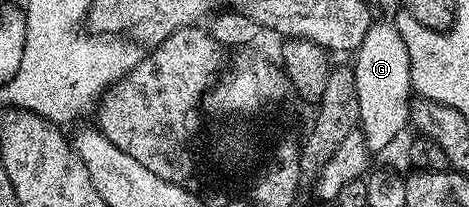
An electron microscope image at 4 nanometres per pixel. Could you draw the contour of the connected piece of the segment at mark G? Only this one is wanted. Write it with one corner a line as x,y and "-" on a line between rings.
375,21
369,27
367,36
354,52
353,58
355,61
353,61
352,69
356,95
359,97
359,117
361,118
359,130
361,136
365,138
365,144
369,147
370,152
377,153
384,147
391,146
400,137
401,130
410,126
410,99
413,90
410,85
410,58
407,54
407,45
404,44
396,24

